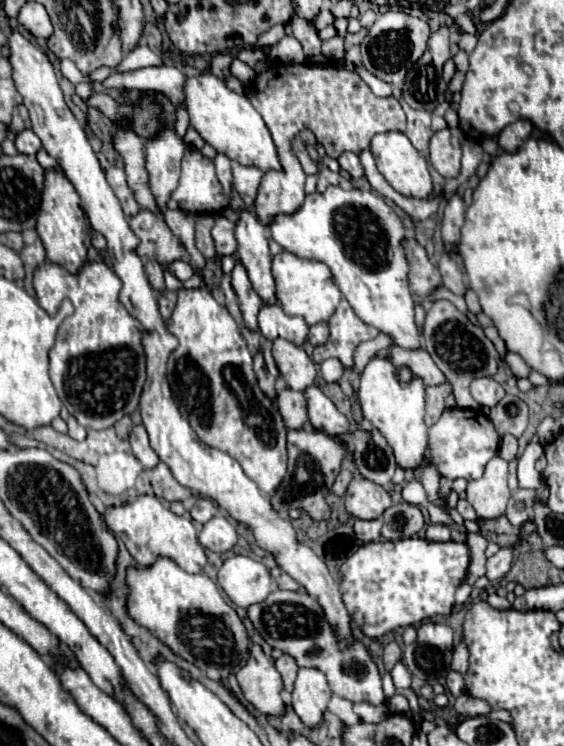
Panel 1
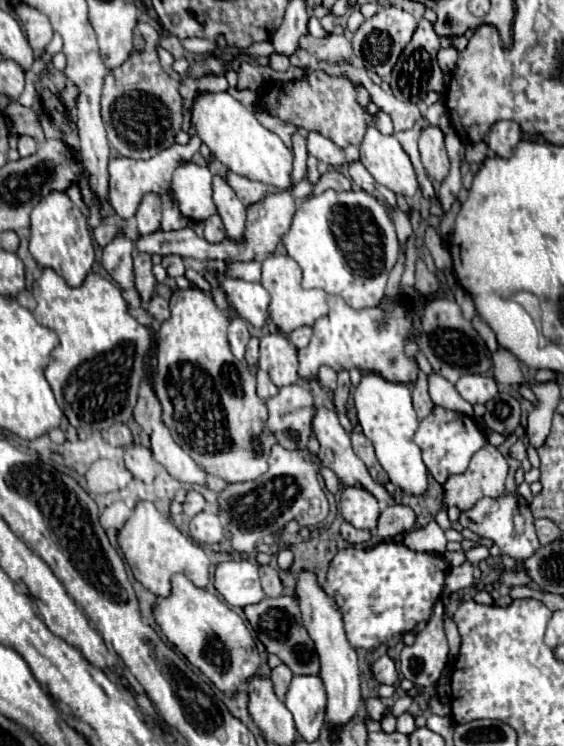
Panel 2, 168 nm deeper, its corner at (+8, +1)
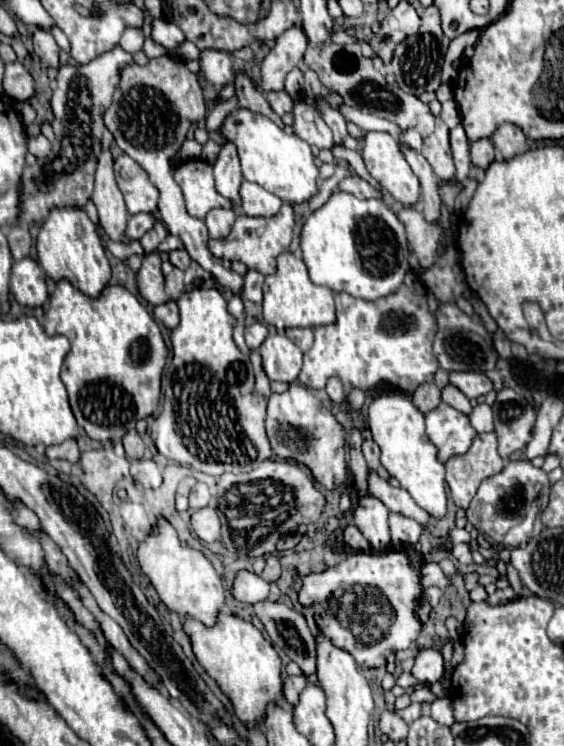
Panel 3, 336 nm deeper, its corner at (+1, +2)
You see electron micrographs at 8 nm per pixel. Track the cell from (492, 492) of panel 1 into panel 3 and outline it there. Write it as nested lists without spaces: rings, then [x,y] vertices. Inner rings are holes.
[[[479,434],[467,454],[453,456],[445,466],[447,484],[455,506],[467,508],[479,488],[479,482],[483,482],[483,478],[491,478],[491,474],[499,474],[503,466],[505,460],[497,450],[495,434]]]

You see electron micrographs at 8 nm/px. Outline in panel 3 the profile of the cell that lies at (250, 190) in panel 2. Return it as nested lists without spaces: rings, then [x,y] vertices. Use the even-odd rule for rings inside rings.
[[[247,180],[241,184],[241,202],[243,202],[241,206],[243,212],[249,216],[273,216],[281,206],[281,200],[275,194]]]

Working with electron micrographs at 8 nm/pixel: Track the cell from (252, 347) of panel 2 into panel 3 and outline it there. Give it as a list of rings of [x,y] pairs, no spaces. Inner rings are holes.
[[[253,324],[253,326],[249,326],[249,328],[245,330],[245,342],[247,342],[247,346],[249,346],[251,350],[257,350],[267,336],[269,336],[269,330],[267,330],[267,326],[263,326],[263,324]]]

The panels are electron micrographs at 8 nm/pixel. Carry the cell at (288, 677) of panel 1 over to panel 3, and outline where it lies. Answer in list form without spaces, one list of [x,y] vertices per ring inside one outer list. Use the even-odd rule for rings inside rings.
[[[287,676],[287,678],[283,680],[283,696],[287,698],[287,702],[297,704],[299,692],[305,688],[305,684],[307,684],[305,676]]]

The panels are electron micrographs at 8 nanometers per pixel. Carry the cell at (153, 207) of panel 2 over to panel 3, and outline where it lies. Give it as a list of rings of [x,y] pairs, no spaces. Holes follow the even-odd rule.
[[[157,220],[155,226],[153,226],[149,232],[145,232],[139,242],[141,242],[141,246],[145,248],[145,252],[153,252],[153,250],[165,240],[167,234],[169,234],[169,232],[167,232],[167,228],[163,226],[163,222]]]

